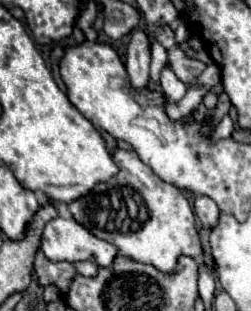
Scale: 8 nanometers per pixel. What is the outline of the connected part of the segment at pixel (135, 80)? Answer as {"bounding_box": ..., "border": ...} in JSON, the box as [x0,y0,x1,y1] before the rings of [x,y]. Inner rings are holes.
{"bounding_box":[126,29,150,91],"border":[[[138,29],[132,33],[132,41],[128,45],[126,55],[126,71],[130,77],[130,85],[136,91],[148,89],[150,83],[150,41],[146,31]]]}

